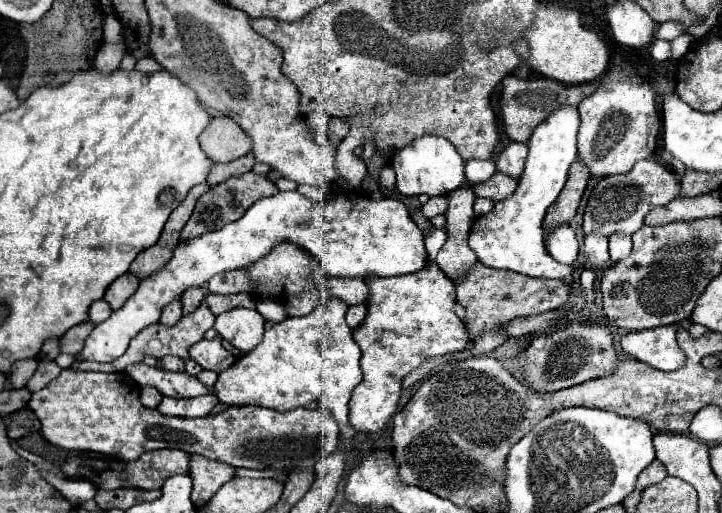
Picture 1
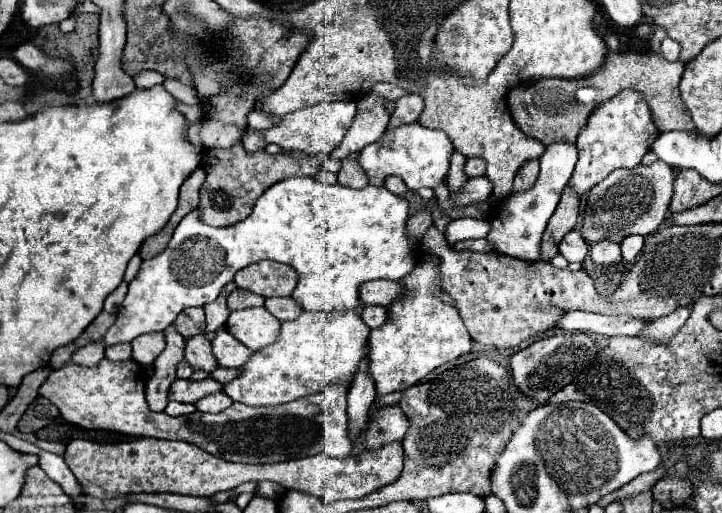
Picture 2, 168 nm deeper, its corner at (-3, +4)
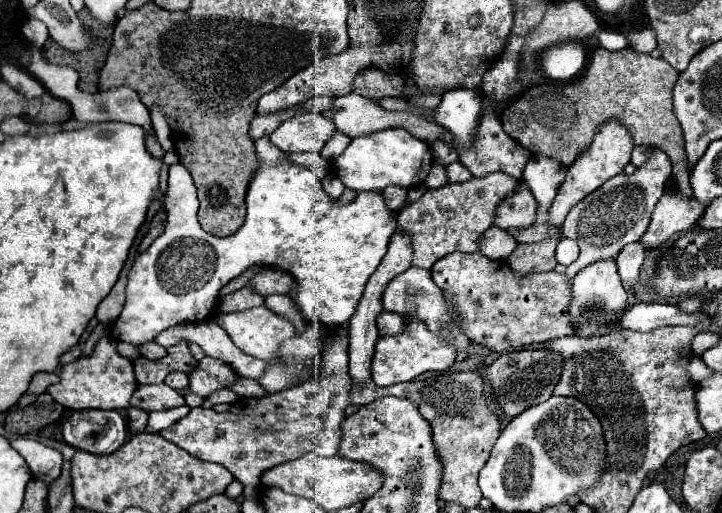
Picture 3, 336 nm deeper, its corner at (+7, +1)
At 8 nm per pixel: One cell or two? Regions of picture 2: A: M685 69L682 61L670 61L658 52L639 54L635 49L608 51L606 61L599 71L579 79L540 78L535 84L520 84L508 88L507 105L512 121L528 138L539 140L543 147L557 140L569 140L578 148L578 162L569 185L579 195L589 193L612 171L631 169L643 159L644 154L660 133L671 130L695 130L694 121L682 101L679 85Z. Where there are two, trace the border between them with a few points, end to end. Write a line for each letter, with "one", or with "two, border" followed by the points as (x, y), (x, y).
A: two, border (660, 132), (642, 94), (636, 89), (626, 88), (593, 108), (575, 142)

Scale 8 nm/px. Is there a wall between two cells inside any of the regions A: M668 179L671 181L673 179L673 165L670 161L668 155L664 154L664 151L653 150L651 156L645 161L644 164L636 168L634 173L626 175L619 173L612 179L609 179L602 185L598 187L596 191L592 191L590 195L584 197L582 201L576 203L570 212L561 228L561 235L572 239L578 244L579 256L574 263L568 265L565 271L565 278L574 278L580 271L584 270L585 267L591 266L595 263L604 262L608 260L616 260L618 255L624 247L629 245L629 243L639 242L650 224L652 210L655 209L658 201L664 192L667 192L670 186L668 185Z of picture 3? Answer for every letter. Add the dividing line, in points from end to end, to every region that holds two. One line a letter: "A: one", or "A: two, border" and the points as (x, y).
A: one

